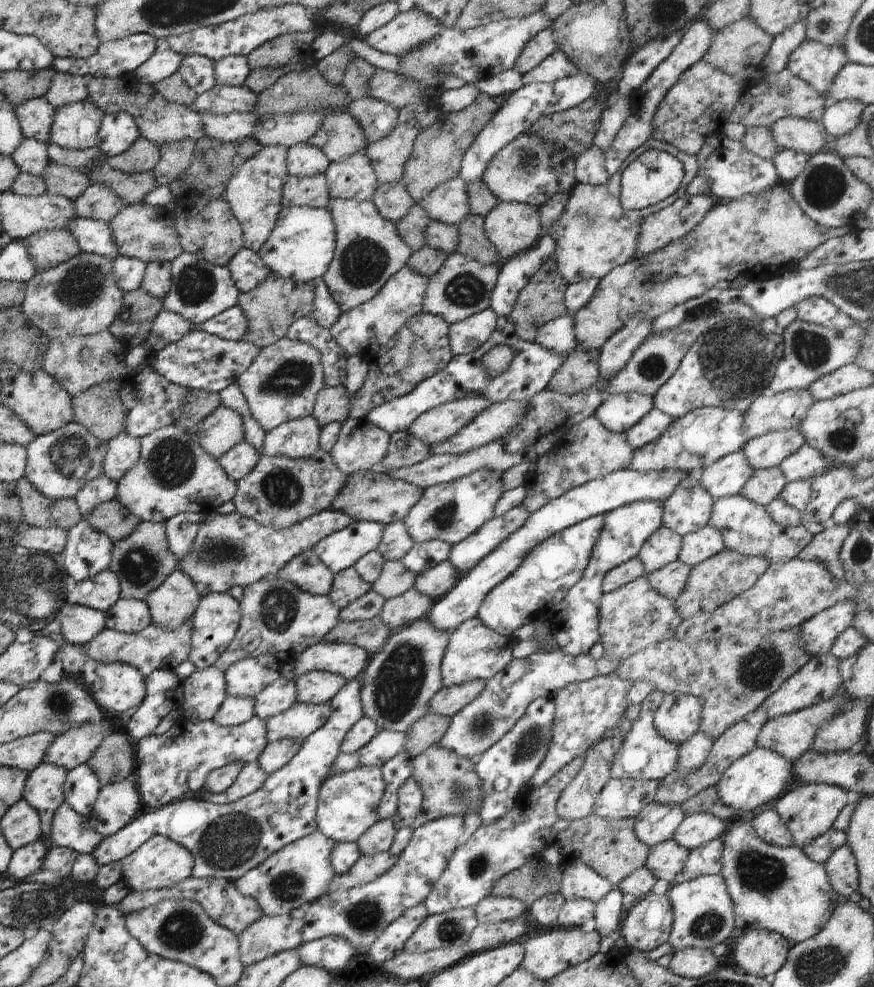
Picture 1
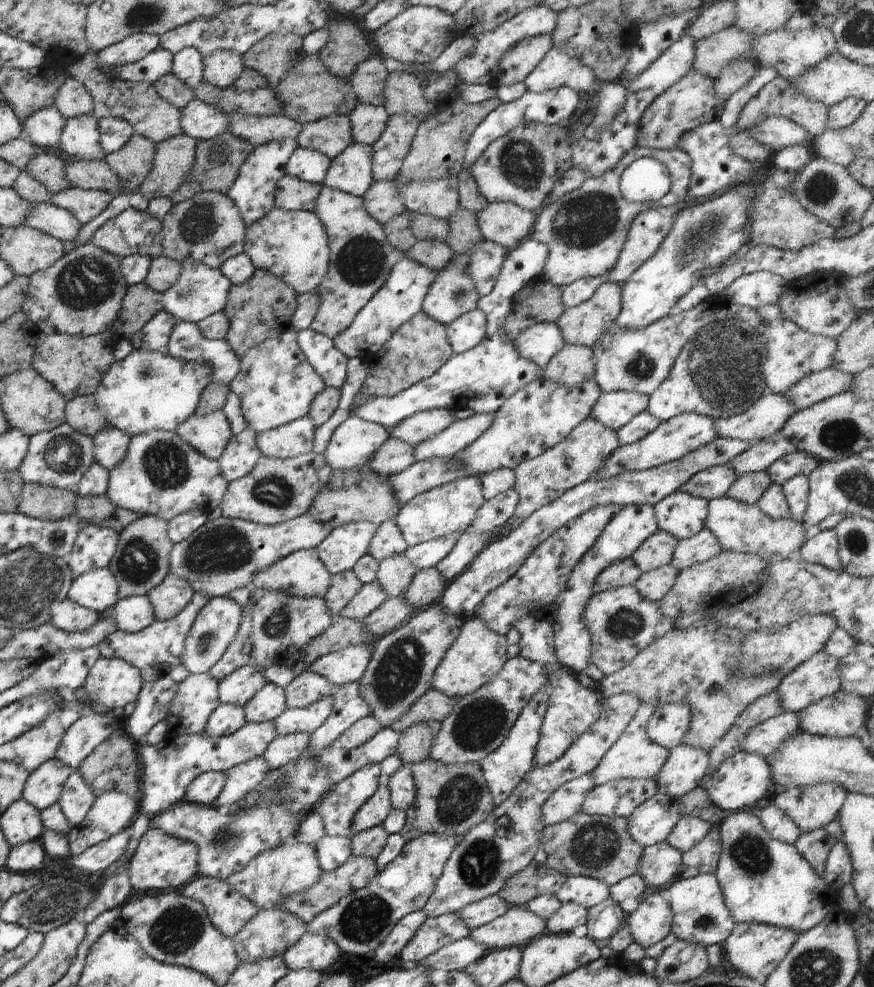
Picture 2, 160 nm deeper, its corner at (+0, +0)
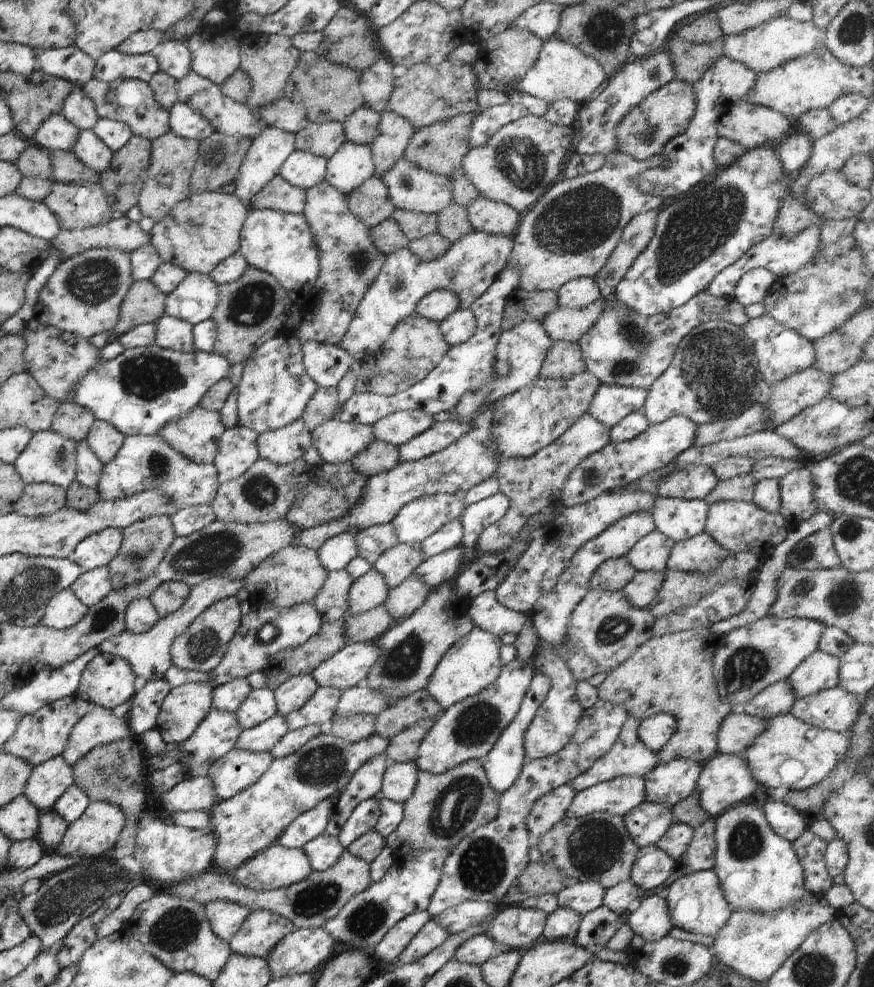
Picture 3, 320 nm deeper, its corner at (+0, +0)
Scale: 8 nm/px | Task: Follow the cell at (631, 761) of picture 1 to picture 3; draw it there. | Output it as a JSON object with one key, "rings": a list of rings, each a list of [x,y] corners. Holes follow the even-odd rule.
{"rings":[[[629,717],[629,719],[623,724],[622,730],[619,732],[618,740],[614,743],[614,746],[610,749],[608,754],[601,756],[592,765],[592,768],[586,770],[572,779],[569,784],[576,792],[590,788],[591,786],[597,785],[612,780],[616,777],[621,776],[641,776],[643,777],[649,770],[652,770],[657,766],[657,756],[655,751],[651,751],[637,735],[637,730],[640,719]]]}

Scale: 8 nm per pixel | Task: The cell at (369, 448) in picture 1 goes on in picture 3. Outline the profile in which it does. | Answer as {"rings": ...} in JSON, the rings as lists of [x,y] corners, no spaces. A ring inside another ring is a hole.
{"rings":[[[330,419],[311,432],[311,444],[320,453],[324,463],[340,464],[349,460],[368,446],[375,438],[372,425],[347,423],[340,419]]]}

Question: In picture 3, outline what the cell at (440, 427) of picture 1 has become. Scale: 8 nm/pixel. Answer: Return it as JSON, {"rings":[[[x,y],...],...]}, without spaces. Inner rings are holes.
{"rings":[[[418,409],[415,411],[396,411],[371,425],[376,439],[399,447],[412,437],[428,430],[434,423],[432,416]]]}

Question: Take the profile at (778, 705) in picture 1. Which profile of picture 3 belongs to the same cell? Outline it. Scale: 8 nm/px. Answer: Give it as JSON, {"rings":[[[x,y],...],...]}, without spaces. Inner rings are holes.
{"rings":[[[816,649],[788,678],[796,698],[831,689],[840,684],[839,664],[840,661],[835,656]]]}

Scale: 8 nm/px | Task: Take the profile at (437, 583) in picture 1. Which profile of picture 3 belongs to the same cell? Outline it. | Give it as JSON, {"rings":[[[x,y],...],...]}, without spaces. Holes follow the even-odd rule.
{"rings":[[[410,575],[402,584],[389,589],[387,599],[383,602],[394,622],[408,618],[424,604],[430,587],[416,575]]]}

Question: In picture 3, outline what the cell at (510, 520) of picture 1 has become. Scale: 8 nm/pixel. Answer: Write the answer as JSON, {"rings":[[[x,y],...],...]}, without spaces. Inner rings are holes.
{"rings":[[[462,546],[454,547],[452,550],[424,559],[413,574],[432,588],[457,576],[464,565]]]}

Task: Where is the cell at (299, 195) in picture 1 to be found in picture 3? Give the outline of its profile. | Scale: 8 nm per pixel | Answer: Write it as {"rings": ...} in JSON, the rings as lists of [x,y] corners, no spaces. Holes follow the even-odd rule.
{"rings":[[[278,174],[252,196],[249,204],[251,209],[272,209],[300,214],[303,212],[306,193],[307,191],[292,186]]]}

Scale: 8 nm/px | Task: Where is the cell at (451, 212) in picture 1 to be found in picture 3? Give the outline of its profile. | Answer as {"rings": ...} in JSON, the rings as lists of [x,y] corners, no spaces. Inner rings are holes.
{"rings":[[[404,156],[400,157],[396,164],[380,178],[387,186],[390,200],[396,209],[438,214],[440,211],[443,211],[444,207],[452,203],[452,185],[448,176],[436,174],[418,165],[409,163]]]}

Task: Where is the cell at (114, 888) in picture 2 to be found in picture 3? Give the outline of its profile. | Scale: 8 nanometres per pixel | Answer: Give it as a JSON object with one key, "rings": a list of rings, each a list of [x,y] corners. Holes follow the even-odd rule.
{"rings":[[[112,895],[89,917],[78,921],[55,949],[55,957],[62,969],[77,964],[85,950],[98,939],[99,924],[116,910],[121,903],[120,895]]]}

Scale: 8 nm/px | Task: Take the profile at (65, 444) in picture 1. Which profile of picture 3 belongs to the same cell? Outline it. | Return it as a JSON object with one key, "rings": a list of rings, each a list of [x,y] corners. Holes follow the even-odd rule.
{"rings":[[[52,429],[33,433],[26,448],[13,462],[16,472],[22,477],[26,485],[32,483],[50,483],[67,489],[75,481],[75,456],[78,443],[66,439],[65,436],[55,433]]]}

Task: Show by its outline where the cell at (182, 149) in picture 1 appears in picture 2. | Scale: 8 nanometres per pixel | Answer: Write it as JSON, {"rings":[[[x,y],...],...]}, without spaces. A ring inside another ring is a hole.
{"rings":[[[184,133],[156,144],[153,167],[141,184],[139,193],[149,201],[157,198],[172,200],[195,163],[196,145],[197,140]]]}

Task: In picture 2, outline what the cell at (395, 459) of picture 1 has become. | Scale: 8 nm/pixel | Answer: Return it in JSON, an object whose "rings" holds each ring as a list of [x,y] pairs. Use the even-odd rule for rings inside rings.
{"rings":[[[389,436],[368,466],[380,477],[389,477],[402,472],[414,462],[413,446]]]}

